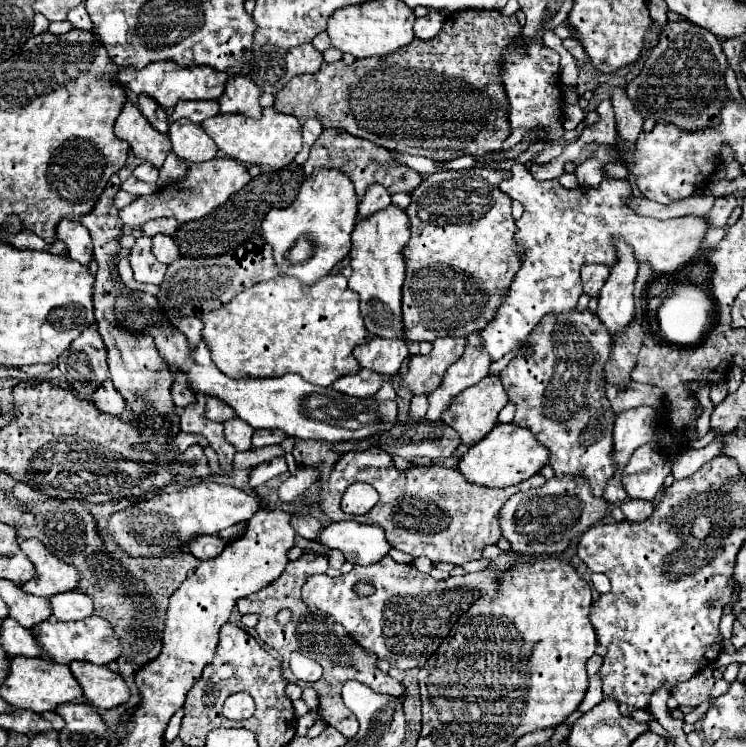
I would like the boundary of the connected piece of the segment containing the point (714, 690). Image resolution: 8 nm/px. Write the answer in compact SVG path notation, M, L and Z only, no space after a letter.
M706 666L706 670L690 678L690 682L678 682L672 690L672 696L678 700L682 708L696 708L710 696L716 698L720 694L726 694L728 688L730 688L730 682L714 680L712 666Z

